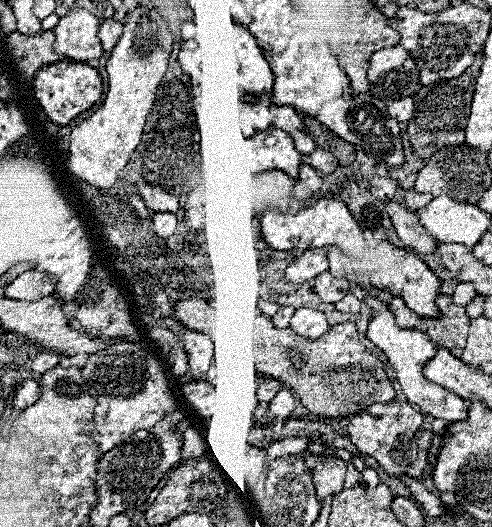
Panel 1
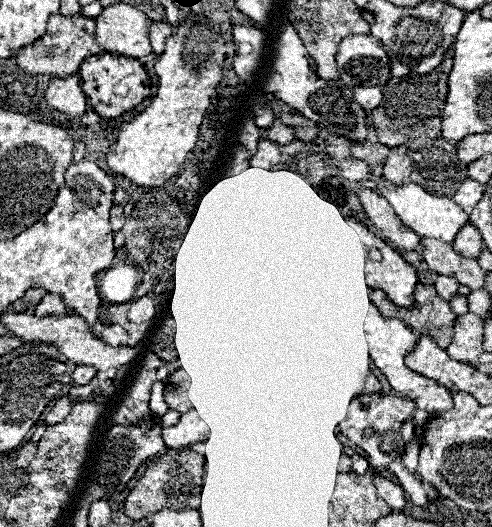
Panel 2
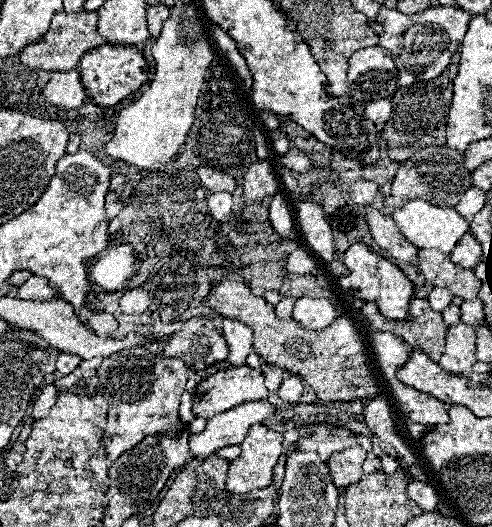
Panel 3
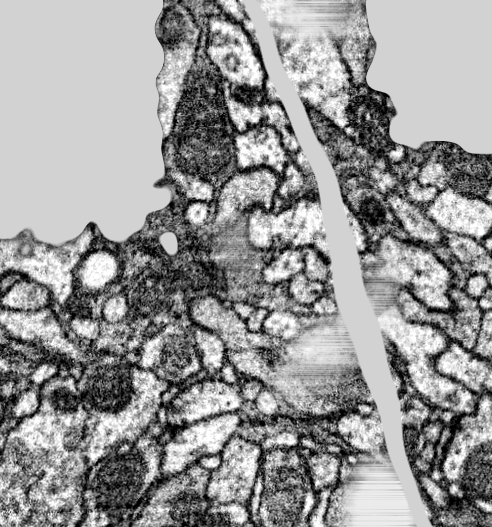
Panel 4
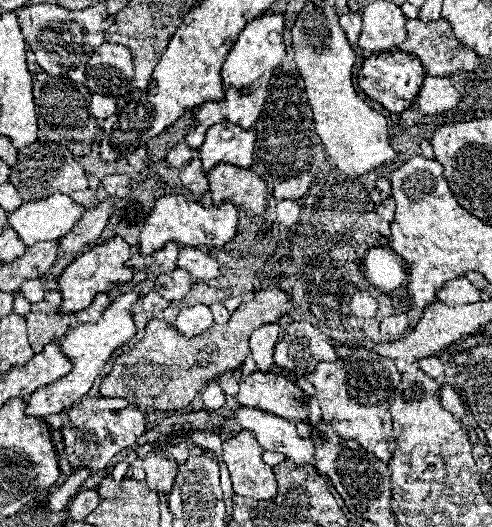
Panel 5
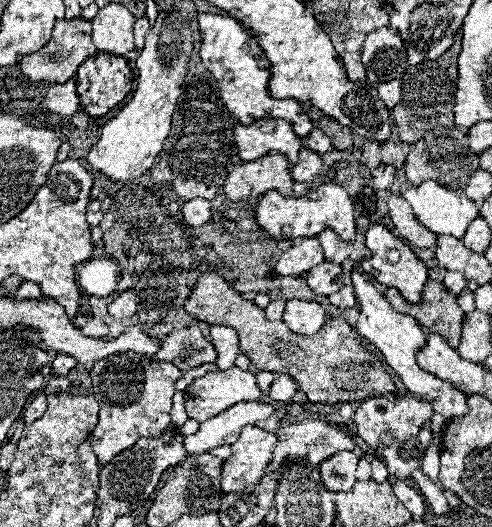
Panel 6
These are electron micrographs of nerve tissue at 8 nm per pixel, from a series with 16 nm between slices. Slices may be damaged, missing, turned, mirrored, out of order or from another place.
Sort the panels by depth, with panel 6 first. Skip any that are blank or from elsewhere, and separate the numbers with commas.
6, 2, 3, 5, 1, 4

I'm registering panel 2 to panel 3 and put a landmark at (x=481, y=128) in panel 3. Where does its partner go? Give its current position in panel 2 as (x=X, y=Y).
(x=477, y=122)

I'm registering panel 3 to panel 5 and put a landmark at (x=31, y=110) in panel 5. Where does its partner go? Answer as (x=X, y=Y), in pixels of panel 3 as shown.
(x=452, y=114)

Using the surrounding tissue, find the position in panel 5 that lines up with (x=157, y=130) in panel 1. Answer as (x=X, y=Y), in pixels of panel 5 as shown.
(x=299, y=119)

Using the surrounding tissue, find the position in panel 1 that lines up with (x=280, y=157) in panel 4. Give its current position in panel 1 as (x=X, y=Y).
(x=293, y=160)

